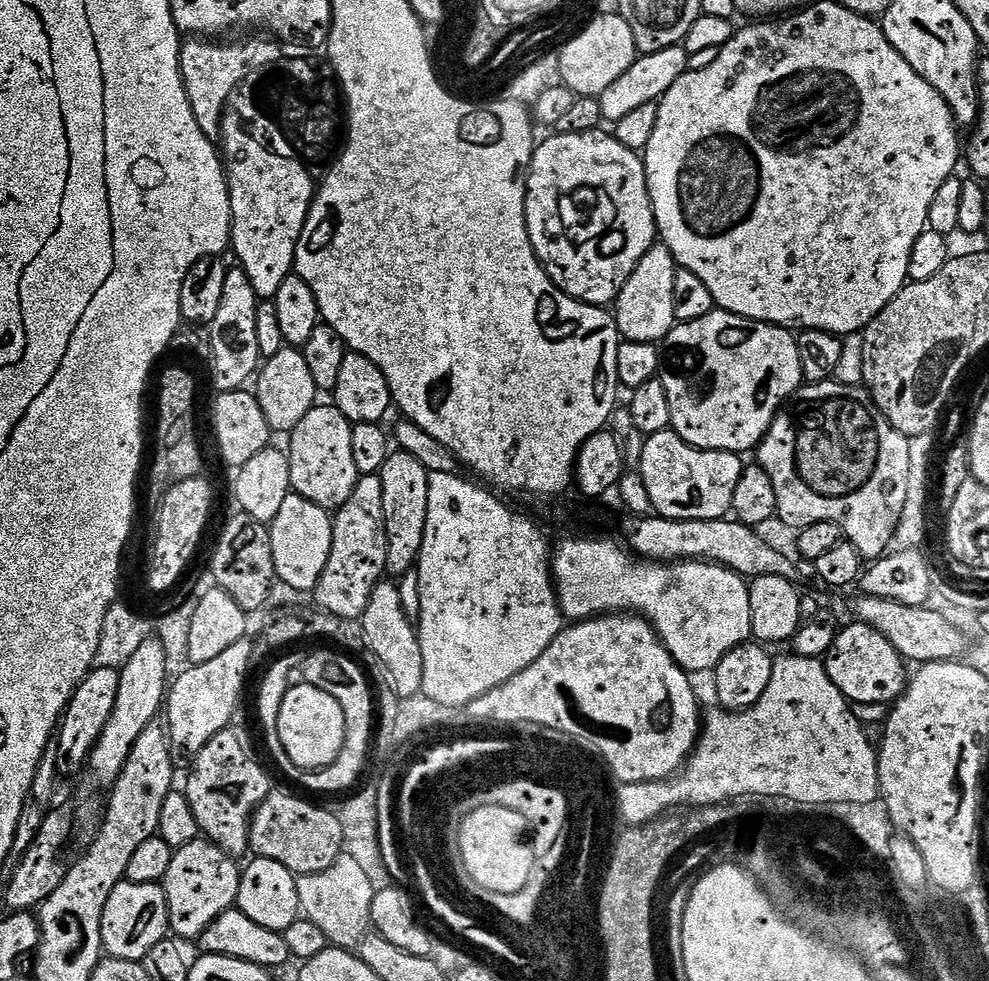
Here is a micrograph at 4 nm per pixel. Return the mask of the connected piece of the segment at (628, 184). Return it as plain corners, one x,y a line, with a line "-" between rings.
604,130
587,132
586,134
552,134
549,140
544,140
535,145
532,153
532,165
528,168
528,193
524,203
524,213
528,223
528,233
532,249
540,263
547,266
548,277
558,285
567,296
573,296
575,300
581,300
583,304
594,304
597,306
608,306
616,299
616,295
626,286
630,274
642,262
642,258
651,250
653,244
657,243
658,233
656,230
656,215
652,209
652,199
648,193
648,175
644,169
644,161
641,153
622,146
622,142
616,140
615,135
604,133

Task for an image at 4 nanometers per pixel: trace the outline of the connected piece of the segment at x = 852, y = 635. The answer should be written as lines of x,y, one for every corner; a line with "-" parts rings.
855,622
849,628
841,627
836,641
828,651
826,667
834,686
853,705
888,704
900,699
908,687
910,672
904,669
906,660
890,641
869,624

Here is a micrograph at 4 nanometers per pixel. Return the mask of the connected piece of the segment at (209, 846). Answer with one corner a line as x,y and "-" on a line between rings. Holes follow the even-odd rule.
197,838
193,844
175,849
162,887
168,895
168,922
177,937
199,938
216,919
236,904
241,865
219,844
-
180,935
180,936
179,936

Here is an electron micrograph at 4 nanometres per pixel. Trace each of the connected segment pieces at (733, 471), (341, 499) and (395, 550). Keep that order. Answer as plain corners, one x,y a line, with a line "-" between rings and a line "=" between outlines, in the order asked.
674,431
647,437
639,472
645,480
653,509
670,520
723,520
732,512
734,486
744,473
745,461
734,452
713,452
687,444
=
331,403
313,406
290,433
292,441
286,445
290,462
290,482
295,495
314,502
319,508
335,510
354,494
356,483
361,478
354,464
352,421
340,413
=
393,451
378,473
382,482
382,508
386,522
386,572
399,578
417,567
422,538
426,534
426,514
430,506
430,473
414,454

